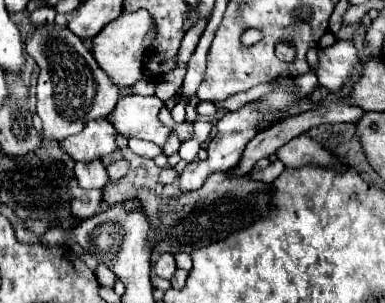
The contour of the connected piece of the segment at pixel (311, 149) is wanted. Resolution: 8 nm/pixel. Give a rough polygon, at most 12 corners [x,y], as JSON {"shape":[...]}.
{"shape":[[307,133],[277,149],[285,167],[329,165],[331,153]]}

